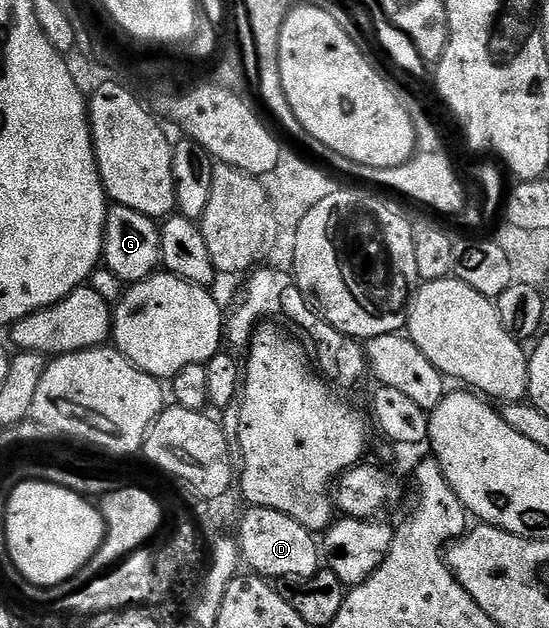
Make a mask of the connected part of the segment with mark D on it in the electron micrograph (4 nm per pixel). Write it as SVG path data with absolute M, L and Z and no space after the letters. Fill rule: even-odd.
M247 507L241 513L236 531L241 559L252 571L259 572L254 573L259 577L271 576L271 581L277 582L280 578L308 578L320 570L320 544L315 533L288 514L280 514L280 510Z

